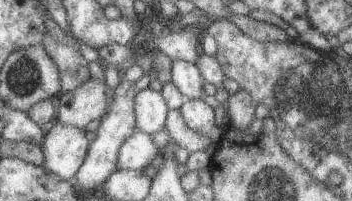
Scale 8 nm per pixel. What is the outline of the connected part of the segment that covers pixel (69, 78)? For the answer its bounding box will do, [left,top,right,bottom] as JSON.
[44,31,90,94]

